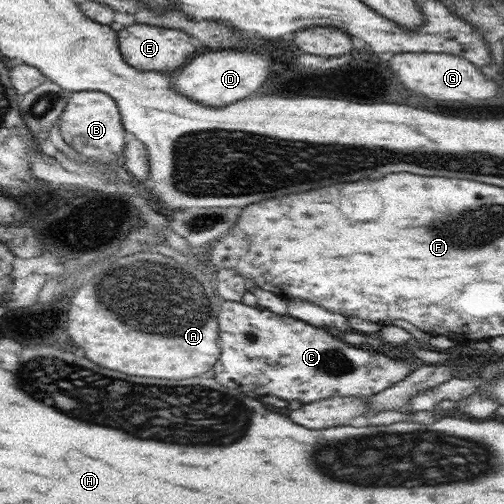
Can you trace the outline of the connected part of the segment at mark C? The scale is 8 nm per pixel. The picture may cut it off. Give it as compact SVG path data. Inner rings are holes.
M223 300L218 315L220 358L213 366L214 378L218 384L252 398L271 394L282 400L300 400L304 405L316 400L334 396L370 398L389 386L404 380L417 365L412 360L391 354L389 349L372 350L346 344L340 335L328 329L310 326L293 316L278 316L275 312L260 306L248 306L242 301Z

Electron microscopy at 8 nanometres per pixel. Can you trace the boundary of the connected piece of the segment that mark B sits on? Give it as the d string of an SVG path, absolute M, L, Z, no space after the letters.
M96 90L70 93L70 98L59 118L59 129L63 142L77 153L96 162L110 163L125 152L126 130L116 101L109 95Z

